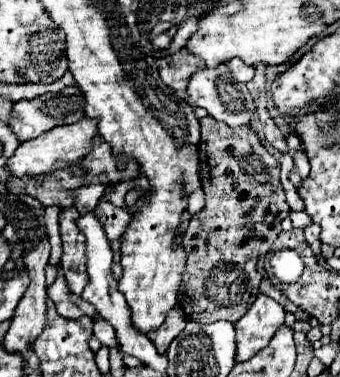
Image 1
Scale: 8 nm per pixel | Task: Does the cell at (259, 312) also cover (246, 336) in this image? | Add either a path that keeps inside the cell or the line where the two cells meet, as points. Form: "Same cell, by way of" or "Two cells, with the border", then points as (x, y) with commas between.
Same cell, by way of (258, 328)

